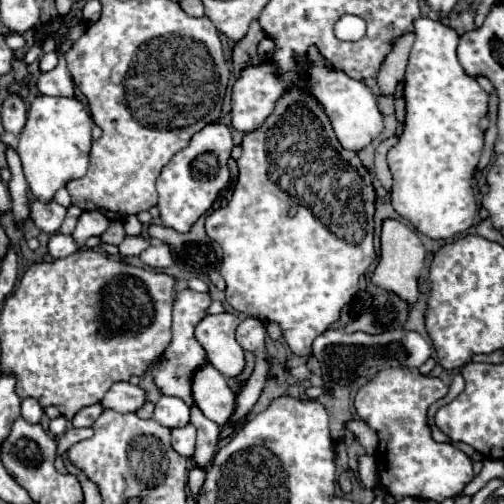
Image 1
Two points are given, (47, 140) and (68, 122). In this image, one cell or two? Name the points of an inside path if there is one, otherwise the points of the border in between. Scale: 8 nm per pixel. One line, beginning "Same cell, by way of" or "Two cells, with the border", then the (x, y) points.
Same cell, by way of (53, 122)

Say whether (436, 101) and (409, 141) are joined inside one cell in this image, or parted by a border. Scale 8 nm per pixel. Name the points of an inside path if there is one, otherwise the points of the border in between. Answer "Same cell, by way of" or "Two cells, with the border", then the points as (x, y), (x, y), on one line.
Same cell, by way of (422, 109)

